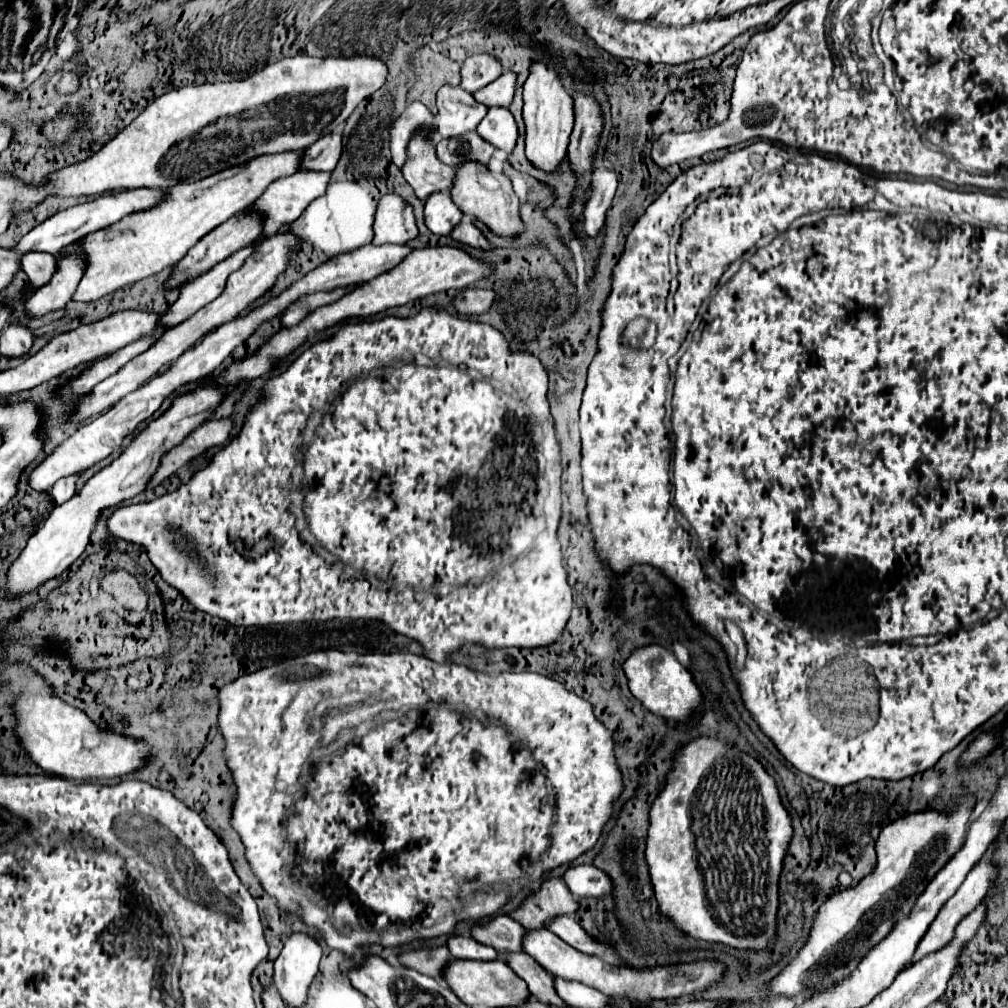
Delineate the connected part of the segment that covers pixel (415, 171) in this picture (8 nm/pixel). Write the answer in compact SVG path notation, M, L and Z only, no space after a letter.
M424 131L414 135L410 141L410 161L402 169L404 179L412 185L416 197L426 201L432 193L450 191L454 183L454 169L438 163L434 155L434 143L426 137Z

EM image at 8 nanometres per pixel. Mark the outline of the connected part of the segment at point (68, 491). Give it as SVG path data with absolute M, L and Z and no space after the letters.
M78 475L60 479L60 481L50 489L50 495L52 495L52 499L56 501L56 505L62 505L62 503L66 503L68 499L74 497L74 493L76 493L76 479L78 479Z

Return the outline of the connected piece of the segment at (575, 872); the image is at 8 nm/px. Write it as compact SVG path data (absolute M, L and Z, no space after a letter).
M594 865L570 867L562 879L576 897L602 897L606 893L612 893L610 877Z

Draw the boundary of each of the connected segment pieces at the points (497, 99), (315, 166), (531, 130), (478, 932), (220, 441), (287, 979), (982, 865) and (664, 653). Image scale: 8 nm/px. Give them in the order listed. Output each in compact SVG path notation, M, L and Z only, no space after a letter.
M504 71L496 81L488 83L488 87L474 91L472 97L486 107L508 107L514 97L514 75Z
M340 133L326 135L318 139L316 143L312 143L310 147L306 147L302 161L300 161L300 169L332 171L340 159L340 153L342 153L342 135Z
M534 61L524 83L524 125L526 125L526 159L540 171L556 173L570 143L574 127L574 99L566 93L560 73L544 63Z
M494 915L488 921L476 923L470 929L470 935L478 943L490 945L496 951L522 951L526 929L520 923L514 923L508 915Z
M228 417L220 421L206 421L194 433L190 433L182 445L174 447L174 451L170 451L166 459L162 459L162 467L158 467L158 475L154 475L154 483L150 483L150 489L160 485L168 475L172 475L176 469L180 469L194 457L206 453L210 447L224 445L230 439L232 427L234 421Z
M292 933L284 943L280 957L274 961L274 985L290 1007L302 1007L306 991L318 973L322 945L306 933Z
M992 847L984 853L984 857L982 857L982 861L968 873L968 877L966 877L966 881L958 887L958 891L954 893L954 897L950 897L944 905L942 905L942 909L938 911L938 915L936 915L936 919L930 923L930 927L928 927L928 931L926 931L926 935L920 939L920 943L918 943L918 947L916 947L916 953L914 953L914 957L912 957L912 961L908 963L908 967L910 965L914 965L914 963L918 963L920 959L924 959L926 955L930 955L930 953L936 953L936 951L940 951L940 949L944 949L952 939L954 939L954 931L956 931L956 925L970 913L970 911L974 911L974 907L982 901L982 895L986 895L986 891L990 889L990 883L992 883L992 879L996 877L996 867L994 865L990 865L990 857L992 857Z
M650 643L644 647L636 647L624 661L622 669L628 677L628 687L632 695L638 701L642 701L644 707L648 707L652 713L664 719L686 723L694 713L694 709L700 705L700 691L694 685L692 675L680 665L676 655L662 645Z

